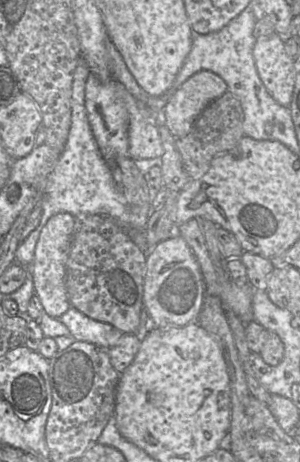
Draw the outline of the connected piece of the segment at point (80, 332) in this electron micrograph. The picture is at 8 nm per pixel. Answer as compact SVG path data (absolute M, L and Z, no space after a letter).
M72 305L59 320L68 328L75 341L84 341L109 349L107 334L113 329L110 323L89 318Z

